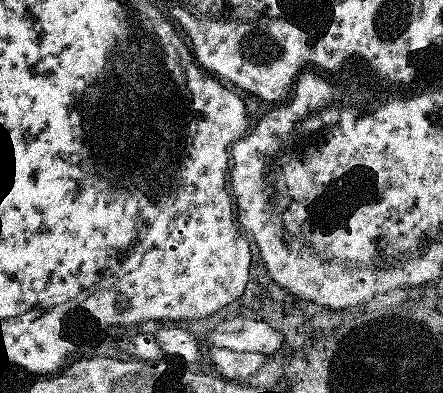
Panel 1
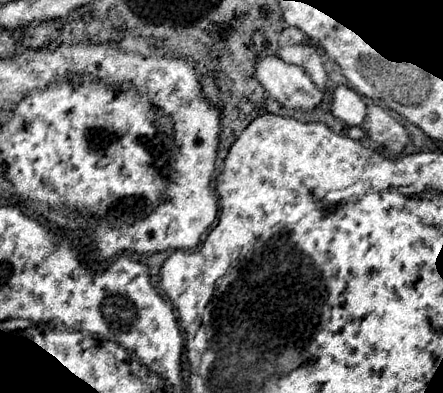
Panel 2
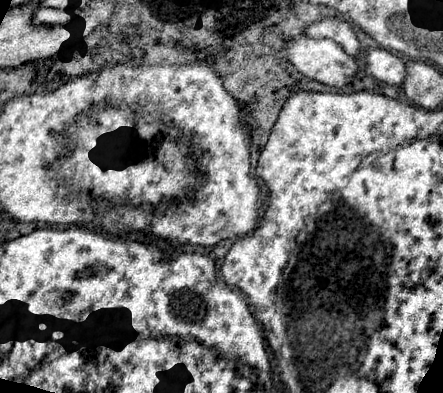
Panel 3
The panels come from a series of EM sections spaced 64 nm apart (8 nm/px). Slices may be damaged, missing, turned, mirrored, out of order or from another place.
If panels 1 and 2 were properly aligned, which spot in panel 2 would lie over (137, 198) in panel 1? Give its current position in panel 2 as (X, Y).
(300, 248)

